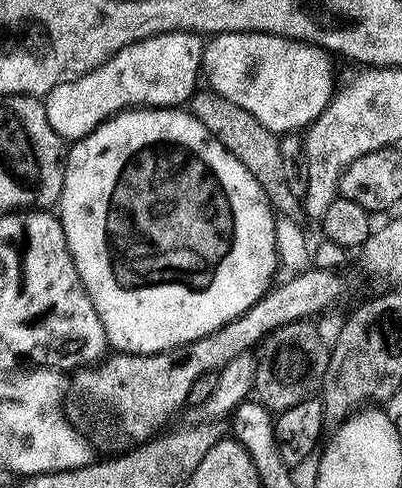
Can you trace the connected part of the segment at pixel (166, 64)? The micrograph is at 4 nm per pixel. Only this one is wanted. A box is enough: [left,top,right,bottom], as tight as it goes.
[43,32,206,142]

